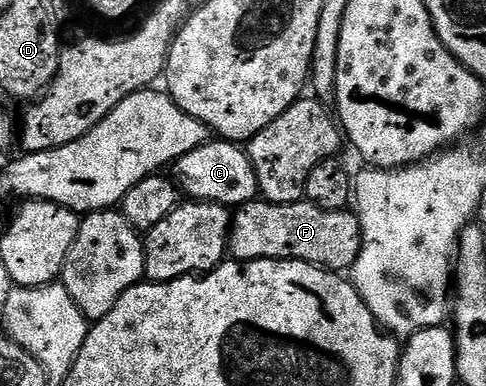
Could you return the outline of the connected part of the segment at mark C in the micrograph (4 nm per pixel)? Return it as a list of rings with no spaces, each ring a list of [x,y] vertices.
[[[209,141],[186,153],[170,168],[171,178],[189,200],[217,203],[229,209],[251,203],[258,195],[258,179],[247,150],[241,144]]]

